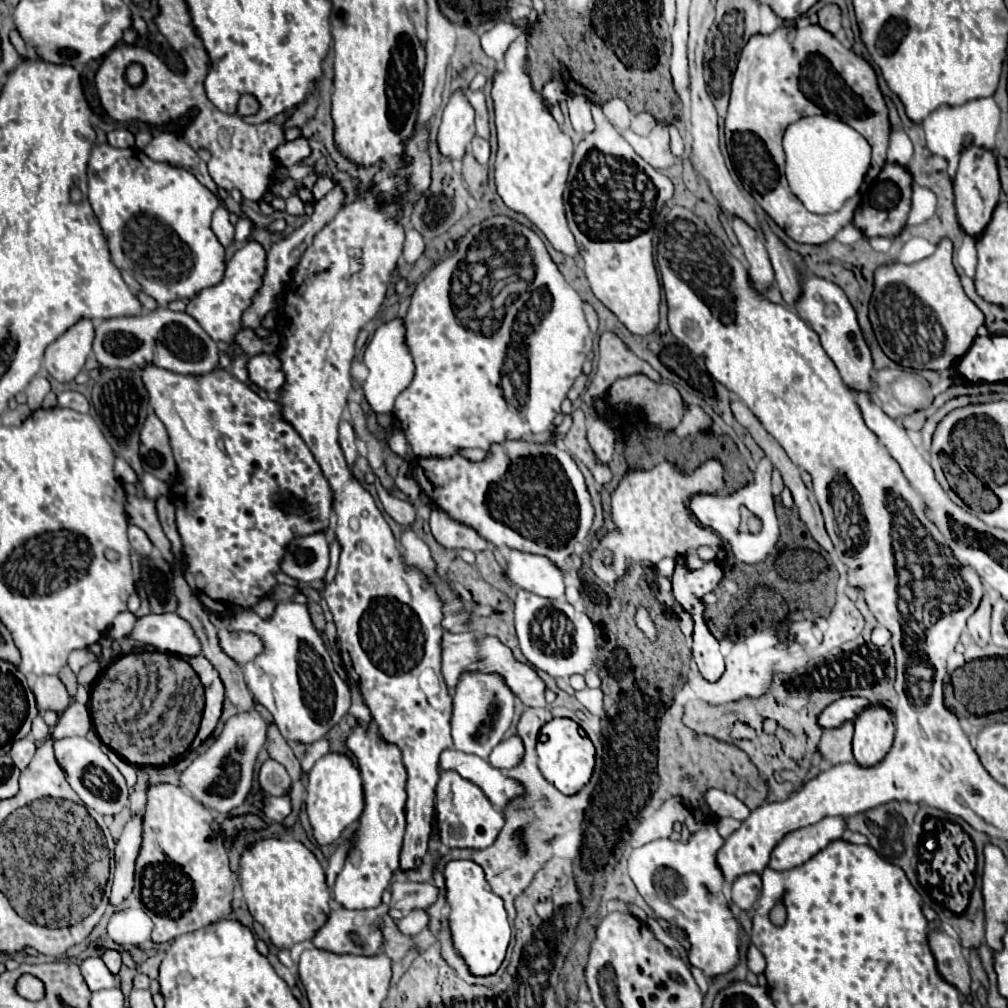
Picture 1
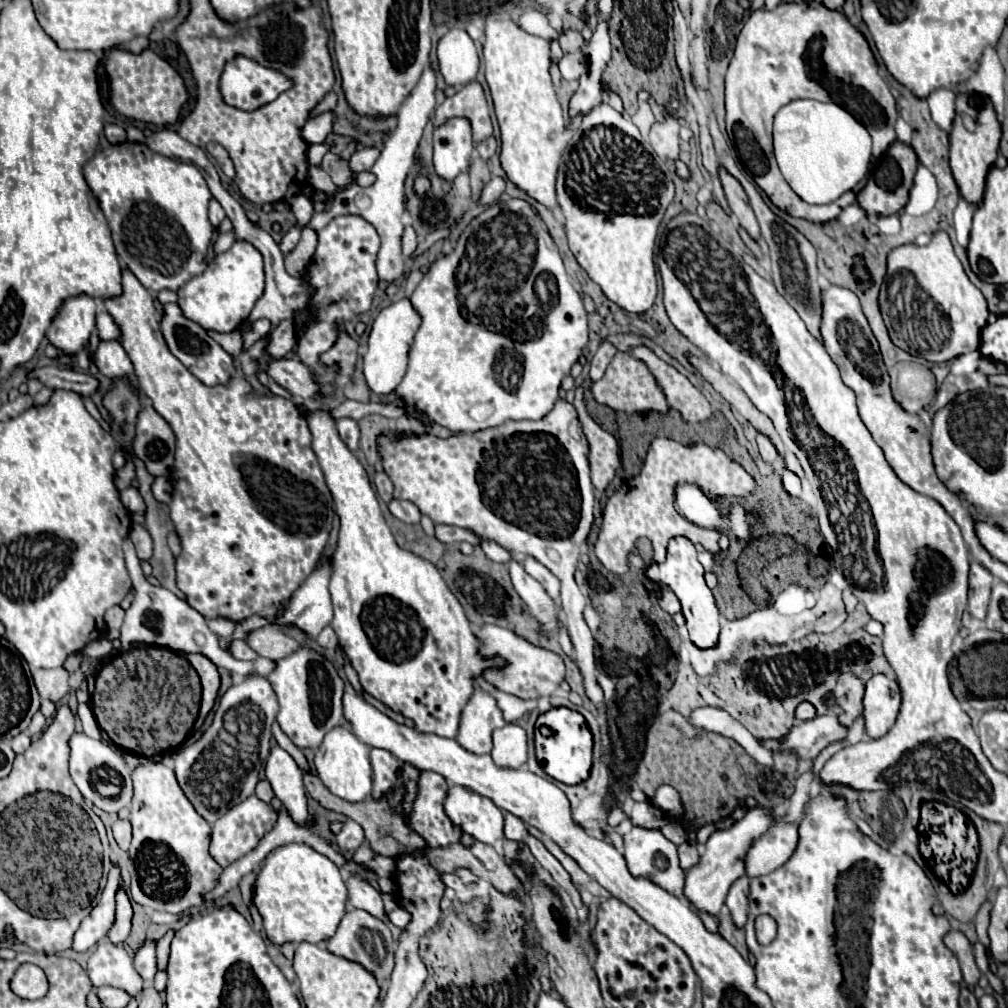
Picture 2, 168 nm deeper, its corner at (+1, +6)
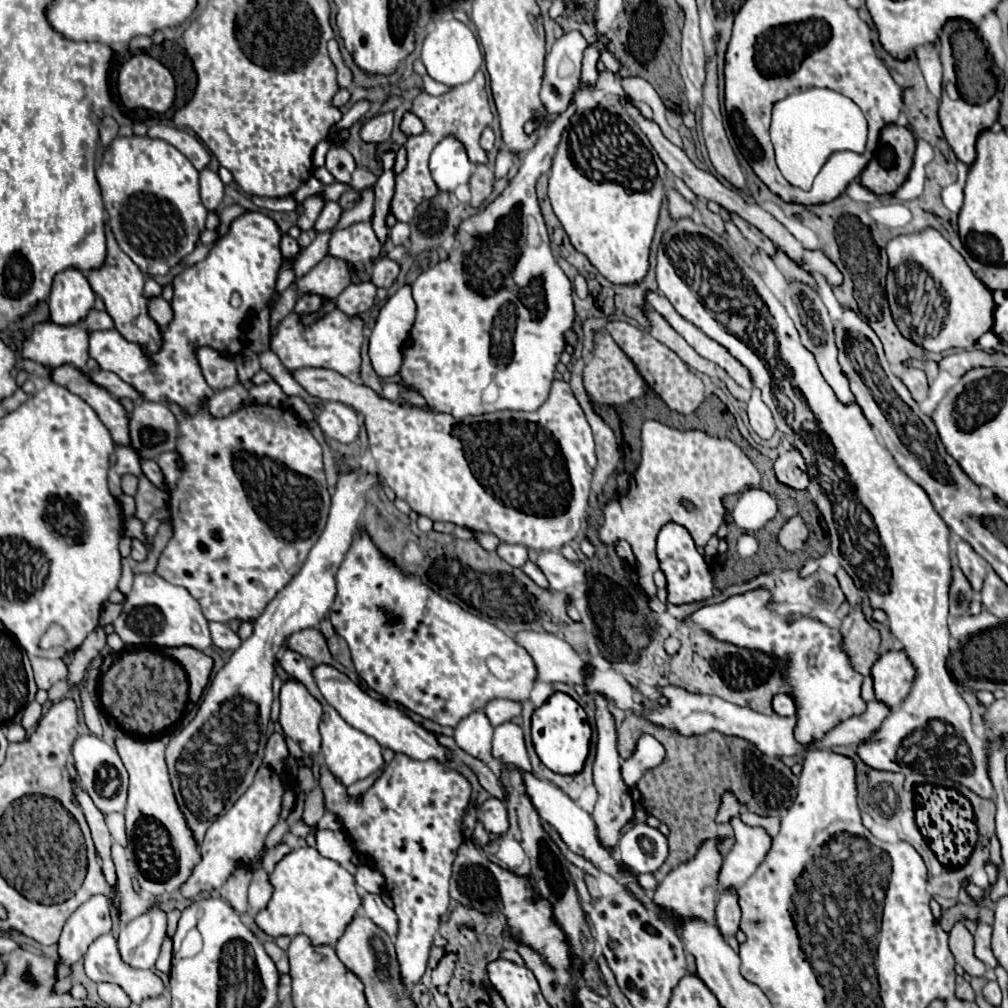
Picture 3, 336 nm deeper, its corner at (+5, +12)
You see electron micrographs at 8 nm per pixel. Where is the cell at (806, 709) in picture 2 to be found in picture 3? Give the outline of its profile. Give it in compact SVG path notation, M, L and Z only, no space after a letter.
M777 694L777 696L773 698L773 710L775 710L779 716L795 716L795 714L797 714L795 700L793 700L789 694Z

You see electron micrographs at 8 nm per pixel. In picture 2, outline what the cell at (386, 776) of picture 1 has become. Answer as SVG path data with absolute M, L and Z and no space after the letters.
M351 876L349 882L347 882L347 890L349 890L349 904L353 908L359 908L359 910L365 910L369 914L373 914L375 918L383 920L385 924L389 924L389 916L383 908L383 900L381 900L381 894L369 886L363 878L359 876Z

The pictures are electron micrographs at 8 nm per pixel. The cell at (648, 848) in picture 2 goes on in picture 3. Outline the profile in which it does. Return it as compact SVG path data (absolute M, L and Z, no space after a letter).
M637 810L633 816L633 826L619 838L621 862L637 874L657 872L669 854L667 838L645 820L647 812Z

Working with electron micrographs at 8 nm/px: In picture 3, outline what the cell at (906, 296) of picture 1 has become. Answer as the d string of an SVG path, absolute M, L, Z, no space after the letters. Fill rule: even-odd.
M935 228L893 238L887 244L887 256L887 300L897 328L907 340L913 340L927 352L945 352L951 348L969 350L981 334L991 330L995 308L991 292L975 278L963 256ZM923 270L933 280L941 298L923 298Z

